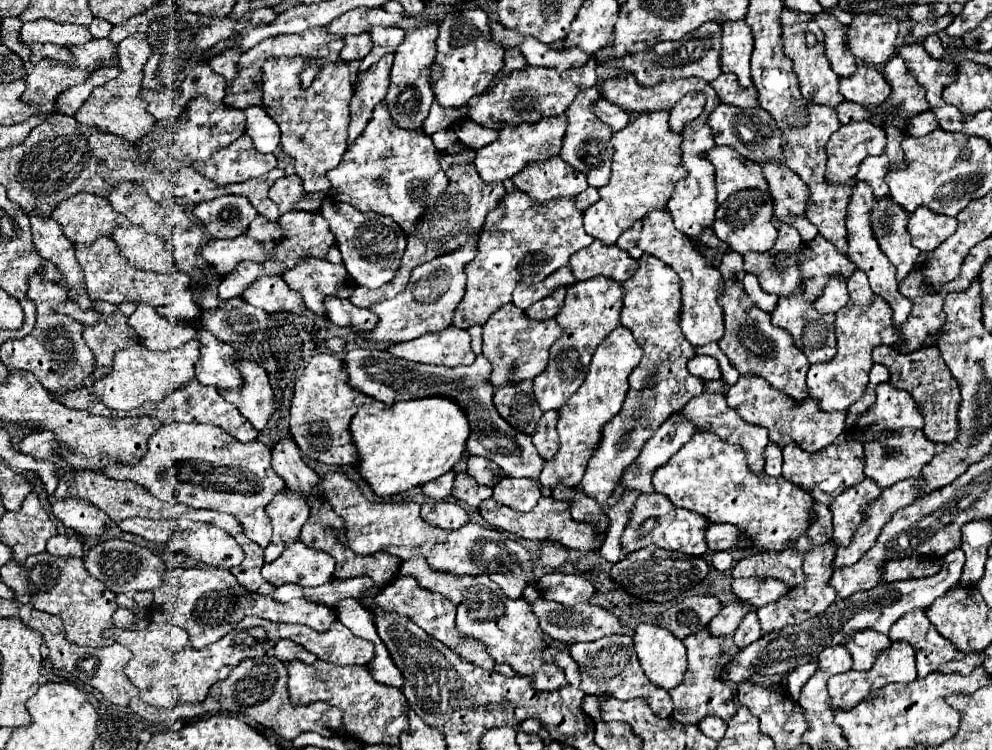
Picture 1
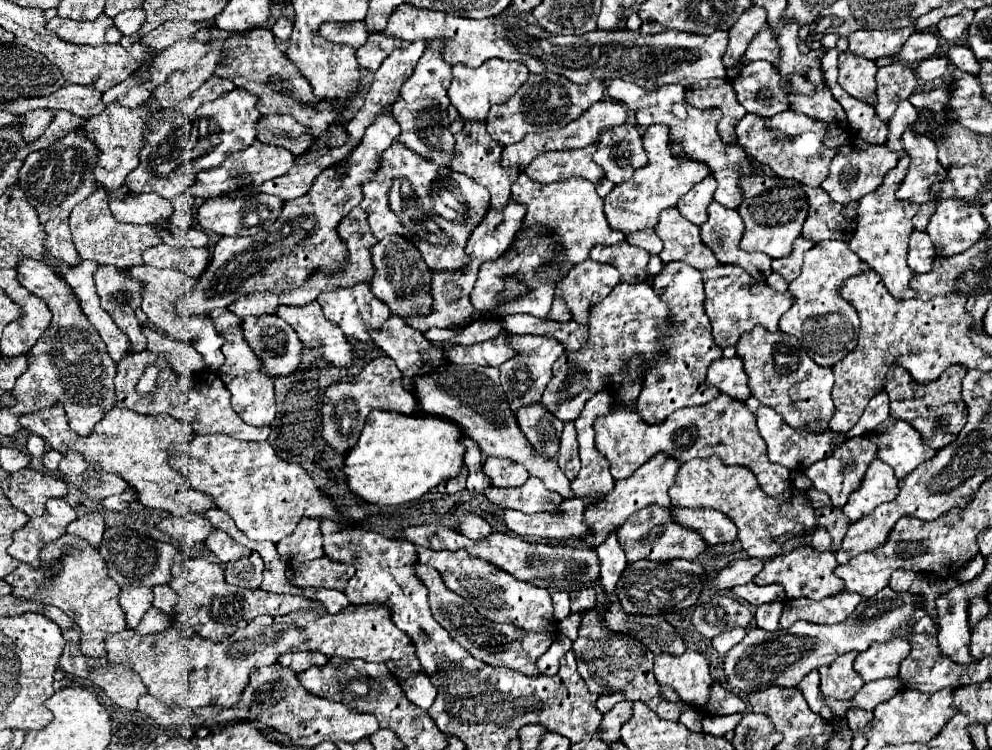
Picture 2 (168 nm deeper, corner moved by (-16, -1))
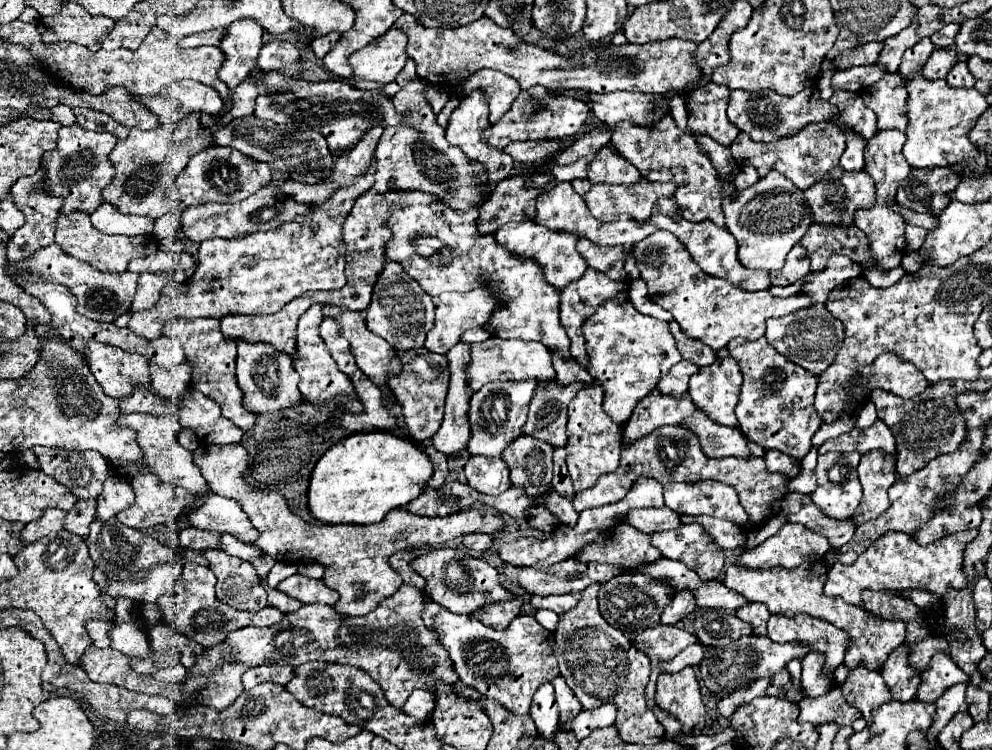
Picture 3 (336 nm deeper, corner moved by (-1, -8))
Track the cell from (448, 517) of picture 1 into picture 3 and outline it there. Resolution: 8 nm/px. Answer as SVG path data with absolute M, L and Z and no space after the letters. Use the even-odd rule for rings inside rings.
M469 534L463 538L463 546L475 552L487 552L493 546L493 538L487 534Z

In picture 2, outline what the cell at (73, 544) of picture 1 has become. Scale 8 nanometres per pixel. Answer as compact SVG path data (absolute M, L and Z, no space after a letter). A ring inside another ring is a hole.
M88 513L84 517L78 517L74 523L70 523L66 527L66 533L68 535L76 535L80 539L84 539L90 547L96 547L100 545L102 541L102 533L104 533L104 519L100 513Z

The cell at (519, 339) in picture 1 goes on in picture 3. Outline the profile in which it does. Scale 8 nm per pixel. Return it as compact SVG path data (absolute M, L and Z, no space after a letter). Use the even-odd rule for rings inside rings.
M489 382L471 396L469 406L469 424L471 438L467 442L469 456L485 456L497 458L501 452L521 436L521 428L527 420L527 408L535 392L535 382Z

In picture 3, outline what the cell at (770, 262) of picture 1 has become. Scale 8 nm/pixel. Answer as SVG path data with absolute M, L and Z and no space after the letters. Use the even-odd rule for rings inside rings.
M797 244L787 254L785 266L781 270L777 270L777 272L771 272L771 284L773 286L789 286L789 284L795 284L799 278L807 276L809 272L811 270L809 270L807 250L801 244Z

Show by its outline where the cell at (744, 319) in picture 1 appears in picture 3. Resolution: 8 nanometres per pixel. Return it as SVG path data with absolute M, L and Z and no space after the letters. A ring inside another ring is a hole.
M735 338L727 344L727 350L743 372L741 398L735 410L743 434L765 450L779 450L799 460L805 458L805 454L811 450L813 434L823 424L821 416L813 408L817 376L783 358L765 338Z

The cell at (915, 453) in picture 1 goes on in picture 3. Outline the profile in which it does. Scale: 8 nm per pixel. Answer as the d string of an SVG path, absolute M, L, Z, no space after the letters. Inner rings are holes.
M877 420L873 426L869 428L853 428L851 432L847 434L841 434L833 440L827 440L819 446L819 454L825 454L825 452L831 452L831 450L837 450L837 452L859 452L859 454L865 454L869 450L875 450L875 448L881 448L885 450L887 454L895 454L897 448L895 448L895 438L891 434L891 430L885 426L885 422Z

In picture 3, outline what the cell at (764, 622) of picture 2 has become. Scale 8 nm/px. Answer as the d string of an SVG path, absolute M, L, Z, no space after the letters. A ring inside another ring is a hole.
M747 604L741 610L735 612L741 620L749 622L751 626L755 626L755 634L767 634L767 620L769 620L769 610L765 604Z

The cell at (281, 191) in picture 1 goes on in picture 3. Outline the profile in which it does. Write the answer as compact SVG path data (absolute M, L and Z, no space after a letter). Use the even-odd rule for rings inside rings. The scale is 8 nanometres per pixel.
M373 166L369 168L369 174L363 174L361 178L357 178L357 182L353 182L353 186L337 190L337 194L333 194L333 198L329 198L327 206L313 206L315 212L311 214L311 218L307 218L301 224L289 222L289 224L281 226L281 230L253 234L253 236L245 236L245 238L237 238L237 240L211 238L211 240L201 242L199 254L197 254L197 268L195 268L193 276L187 280L189 294L181 294L177 298L161 296L153 308L131 312L127 328L137 336L155 340L157 336L161 336L161 328L169 318L183 316L183 318L217 318L217 320L221 320L223 316L229 316L229 314L267 316L267 314L279 312L287 302L301 296L303 292L343 288L345 286L345 274L343 274L343 270L345 270L345 242L343 242L341 226L343 226L345 218L349 216L355 198L361 196L365 190L369 190L369 186L373 186Z

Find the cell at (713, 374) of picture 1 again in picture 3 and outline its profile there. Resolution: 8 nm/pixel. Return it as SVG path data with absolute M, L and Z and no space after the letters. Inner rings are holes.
M717 358L689 380L689 396L717 424L737 426L735 406L739 402L741 382L743 374L735 358Z

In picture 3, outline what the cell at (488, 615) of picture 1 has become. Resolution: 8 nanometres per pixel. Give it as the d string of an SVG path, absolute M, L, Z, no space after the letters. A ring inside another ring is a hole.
M433 548L419 554L411 566L419 576L425 578L425 592L433 602L451 610L453 614L471 614L485 602L509 600L509 590L499 584L499 574L485 560L469 556L459 548Z

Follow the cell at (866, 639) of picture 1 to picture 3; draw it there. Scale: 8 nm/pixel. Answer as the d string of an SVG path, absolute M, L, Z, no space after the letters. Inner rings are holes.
M853 670L849 672L845 684L841 686L845 700L863 712L867 726L871 726L871 712L885 702L891 702L891 692L885 686L879 672L873 670Z

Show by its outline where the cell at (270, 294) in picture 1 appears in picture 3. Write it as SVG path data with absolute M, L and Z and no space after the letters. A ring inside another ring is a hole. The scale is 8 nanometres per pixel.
M313 304L301 318L299 318L299 328L297 328L297 354L301 354L301 362L293 362L297 374L301 376L299 380L299 390L307 402L313 406L323 406L327 400L337 398L337 396L355 396L355 388L339 368L333 356L325 350L323 338L319 336L319 324L323 322L323 304Z

